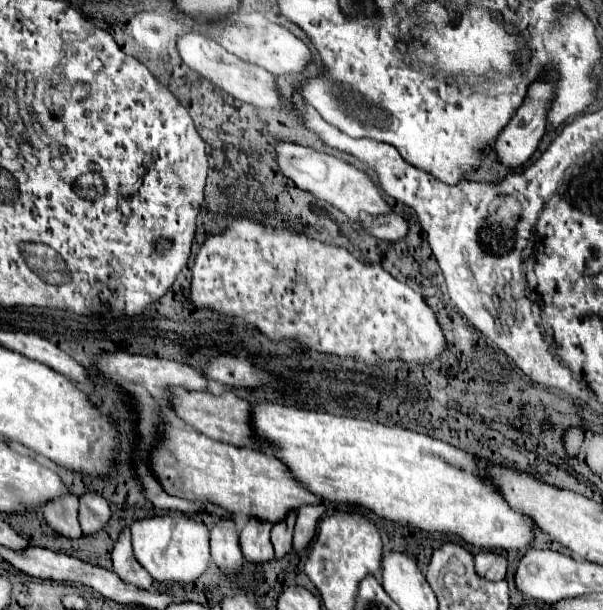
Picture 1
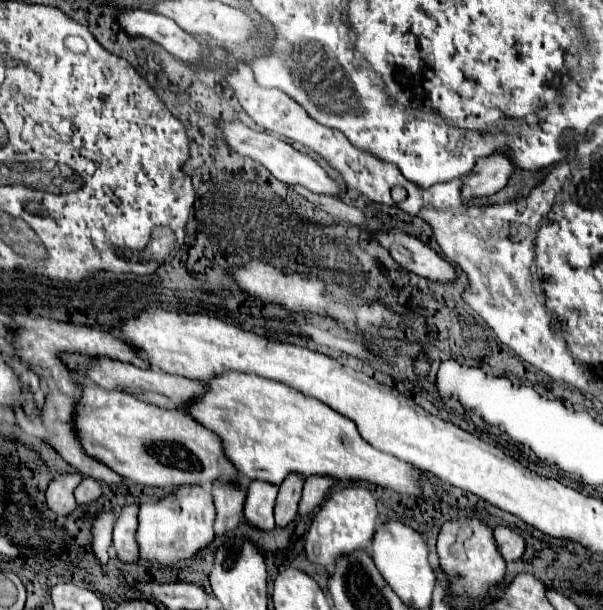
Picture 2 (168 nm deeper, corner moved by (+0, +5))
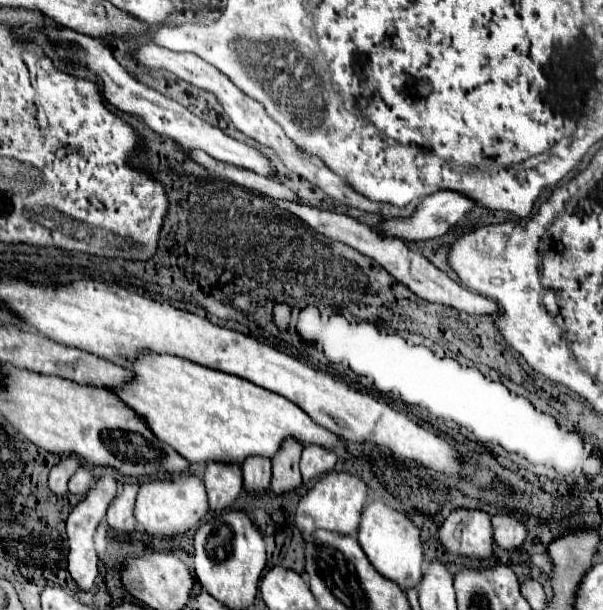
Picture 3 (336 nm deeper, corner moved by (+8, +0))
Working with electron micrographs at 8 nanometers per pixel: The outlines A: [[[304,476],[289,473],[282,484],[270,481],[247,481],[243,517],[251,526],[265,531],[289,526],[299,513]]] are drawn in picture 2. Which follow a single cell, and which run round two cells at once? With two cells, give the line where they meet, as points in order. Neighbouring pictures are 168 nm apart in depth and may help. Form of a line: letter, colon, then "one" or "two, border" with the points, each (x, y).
A: two, border (279, 485), (274, 502), (274, 523), (276, 526)

